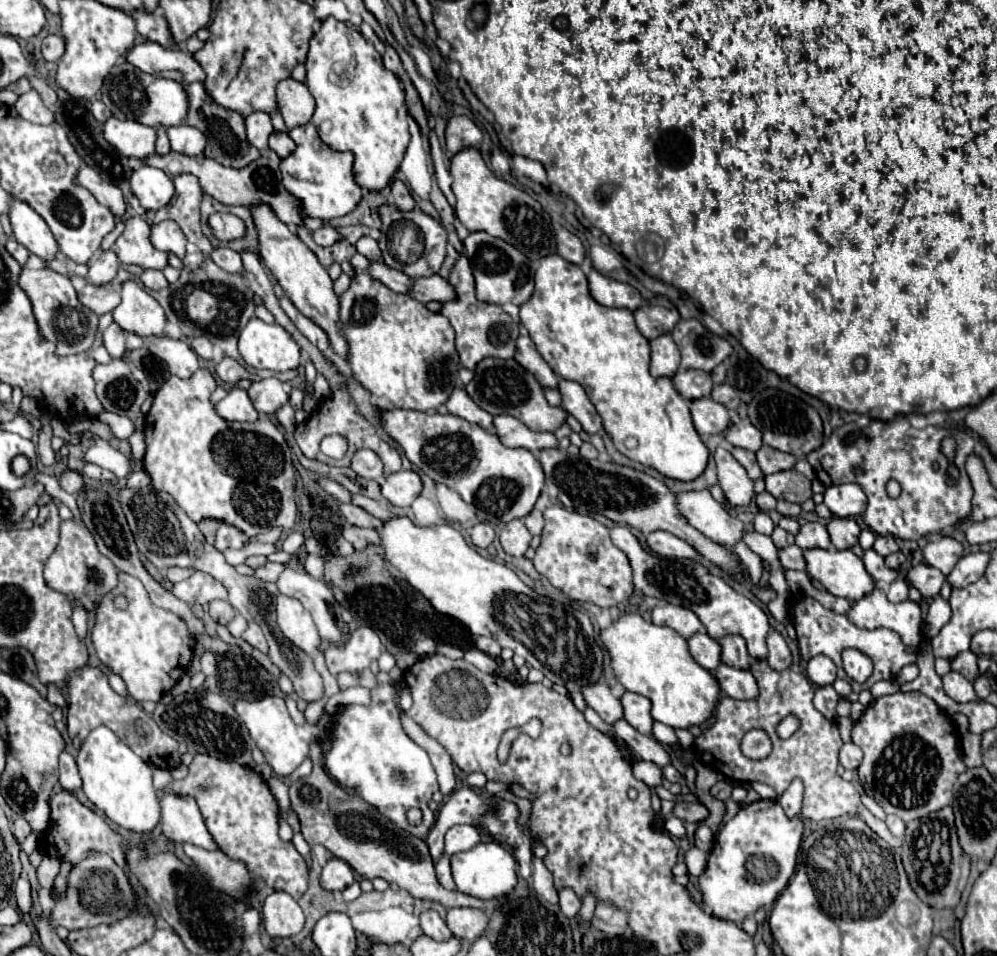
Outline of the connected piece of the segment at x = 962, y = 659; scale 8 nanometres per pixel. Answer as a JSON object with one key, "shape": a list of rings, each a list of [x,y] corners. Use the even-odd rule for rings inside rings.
{"shape":[[[963,652],[963,654],[957,654],[951,662],[951,668],[961,672],[967,680],[975,680],[979,676],[979,668],[977,668],[977,656],[973,652]]]}

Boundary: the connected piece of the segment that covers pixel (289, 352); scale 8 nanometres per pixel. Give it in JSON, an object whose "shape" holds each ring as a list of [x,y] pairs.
{"shape":[[[251,318],[247,326],[241,330],[239,336],[239,352],[243,360],[253,366],[255,370],[273,370],[273,372],[287,372],[299,366],[299,346],[293,342],[293,338],[283,330],[279,324],[265,324],[259,318]]]}

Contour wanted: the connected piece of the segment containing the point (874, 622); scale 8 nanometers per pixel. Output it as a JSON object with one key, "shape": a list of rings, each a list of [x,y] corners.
{"shape":[[[875,588],[875,598],[871,598],[871,616],[867,616],[867,630],[889,628],[899,634],[905,646],[917,650],[923,640],[921,622],[921,608],[915,602],[905,600],[893,604],[887,600],[883,590]]]}

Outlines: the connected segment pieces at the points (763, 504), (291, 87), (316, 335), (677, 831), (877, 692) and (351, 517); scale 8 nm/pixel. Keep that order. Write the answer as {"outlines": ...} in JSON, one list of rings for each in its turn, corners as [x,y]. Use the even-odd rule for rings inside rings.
{"outlines":[[[[761,492],[761,494],[757,494],[755,500],[757,500],[757,506],[759,506],[761,512],[771,512],[771,510],[775,510],[777,500],[775,500],[769,492]]],[[[287,78],[277,86],[277,106],[287,124],[287,128],[303,126],[311,120],[315,102],[305,84]]],[[[281,298],[279,302],[281,302],[281,308],[287,312],[287,316],[293,320],[293,324],[309,338],[309,342],[315,344],[321,352],[325,352],[325,350],[329,348],[329,338],[327,338],[327,334],[325,334],[315,322],[311,322],[307,316],[303,316],[303,314],[293,306],[293,302],[291,302],[289,298]]],[[[669,816],[665,818],[665,830],[671,834],[671,836],[677,836],[677,838],[683,838],[685,836],[685,828],[683,828],[683,822],[675,816]]],[[[883,680],[883,682],[877,682],[869,692],[873,696],[873,700],[885,696],[885,694],[895,694],[899,690],[899,684],[895,680]]],[[[339,504],[339,512],[343,514],[343,518],[347,520],[347,522],[351,522],[353,526],[361,526],[361,528],[381,528],[383,524],[381,524],[381,520],[377,520],[377,518],[373,518],[371,514],[367,514],[363,508],[359,508],[359,506],[353,506],[353,504]]]]}

